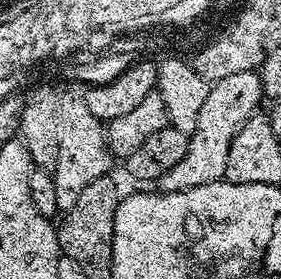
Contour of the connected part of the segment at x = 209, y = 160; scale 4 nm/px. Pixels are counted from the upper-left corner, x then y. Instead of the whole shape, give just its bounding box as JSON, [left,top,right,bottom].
[157,70,264,193]

